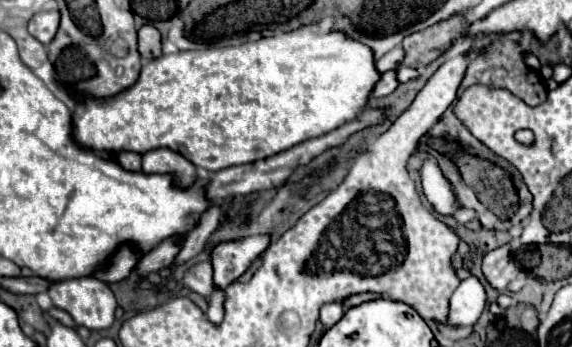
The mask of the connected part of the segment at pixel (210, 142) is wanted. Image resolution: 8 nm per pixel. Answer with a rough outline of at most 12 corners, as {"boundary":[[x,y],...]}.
{"boundary":[[317,25],[143,65],[73,115],[99,151],[207,171],[369,103],[365,43]]}

